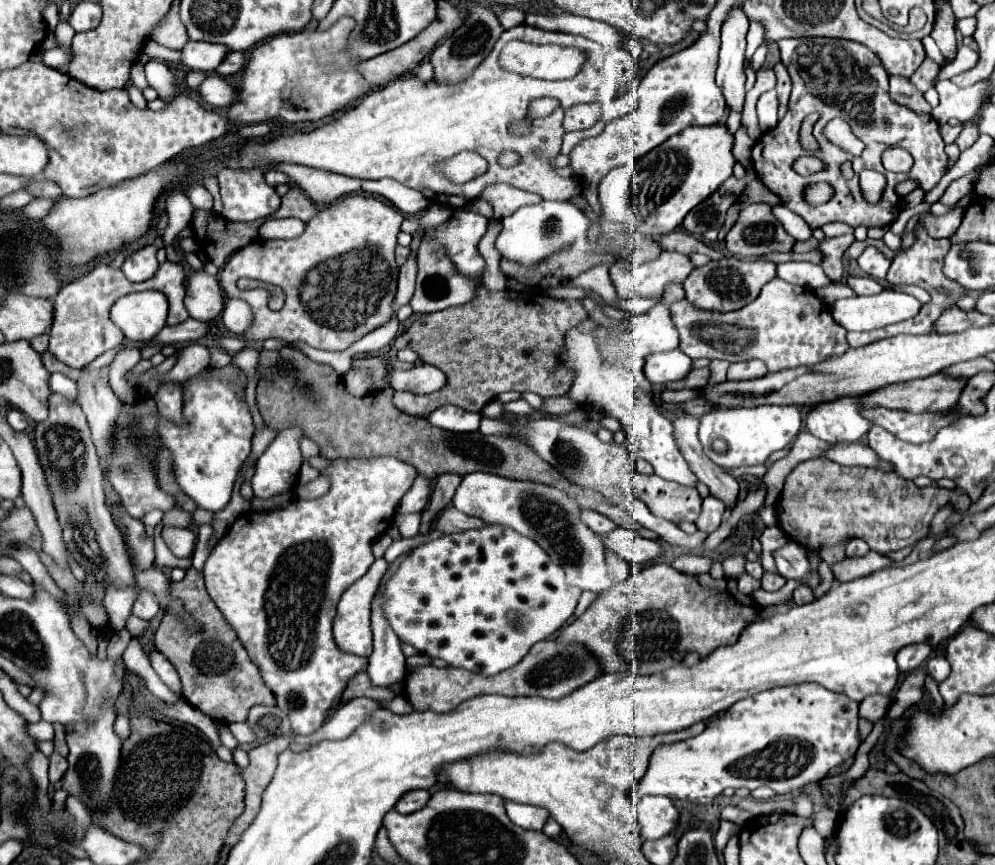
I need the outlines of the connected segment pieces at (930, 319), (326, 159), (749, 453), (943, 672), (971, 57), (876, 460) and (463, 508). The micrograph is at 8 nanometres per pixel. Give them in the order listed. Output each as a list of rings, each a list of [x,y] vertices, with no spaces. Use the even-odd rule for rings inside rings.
[[[921,224],[915,226],[915,242],[911,248],[899,252],[893,262],[891,262],[891,268],[887,272],[887,282],[889,284],[915,284],[915,286],[921,286],[921,288],[927,288],[927,292],[931,294],[931,302],[923,306],[921,314],[917,314],[915,318],[907,320],[901,324],[901,332],[905,334],[929,334],[931,332],[931,326],[935,322],[935,318],[939,318],[939,314],[949,308],[949,306],[955,306],[955,300],[959,296],[963,296],[963,288],[961,286],[955,286],[953,282],[947,282],[947,278],[943,278],[941,274],[941,268],[943,268],[943,254],[947,254],[947,250],[951,248],[951,242],[947,238],[931,238],[925,228]]]
[[[527,24],[509,28],[501,34],[491,54],[473,70],[473,74],[457,84],[445,82],[421,82],[417,76],[399,78],[393,84],[387,84],[383,90],[373,90],[367,94],[355,108],[349,108],[337,120],[315,128],[311,132],[297,132],[291,136],[279,136],[269,142],[249,142],[239,150],[231,152],[227,160],[227,168],[231,170],[269,170],[277,164],[301,164],[325,172],[335,172],[351,178],[365,180],[381,180],[393,178],[407,188],[419,190],[425,198],[433,202],[443,202],[451,208],[463,208],[489,184],[505,182],[515,188],[537,192],[545,200],[567,200],[579,194],[579,186],[573,178],[562,178],[551,166],[551,160],[559,154],[563,141],[563,114],[567,108],[583,102],[599,100],[601,86],[601,68],[603,68],[603,46],[587,40],[583,36],[565,34],[565,32],[547,32],[541,28],[531,28]],[[509,40],[525,40],[525,42],[561,42],[569,46],[583,48],[587,52],[587,62],[581,72],[571,80],[547,82],[535,80],[527,76],[515,76],[499,70],[497,56],[503,48],[503,42]],[[553,96],[561,102],[561,106],[549,114],[547,118],[531,120],[531,128],[527,134],[511,134],[509,124],[527,118],[527,106],[535,98]],[[463,150],[475,150],[489,162],[489,170],[483,178],[475,182],[467,182],[463,186],[449,182],[441,174],[435,172],[435,162],[447,160]],[[505,150],[515,150],[523,156],[523,160],[507,170],[497,164],[497,158]],[[437,194],[445,194],[449,198],[435,198]]]
[[[753,406],[753,408],[719,408],[701,416],[699,440],[703,452],[721,468],[739,468],[765,464],[771,452],[783,450],[795,440],[801,428],[799,406]]]
[[[935,654],[935,656],[931,656],[926,662],[927,672],[937,684],[941,684],[949,674],[951,674],[951,666],[949,666],[949,662],[947,662],[947,658],[945,656],[941,656],[941,654]]]
[[[961,46],[959,52],[957,52],[955,62],[947,64],[945,68],[941,68],[941,72],[937,74],[937,82],[949,80],[949,78],[953,78],[953,76],[957,76],[957,74],[961,74],[961,72],[973,68],[973,66],[977,64],[977,58],[979,58],[979,56],[977,56],[975,50],[971,50],[969,46]]]
[[[857,442],[857,444],[837,444],[829,448],[825,458],[833,458],[835,462],[847,464],[847,466],[865,466],[865,468],[879,468],[883,472],[893,472],[893,464],[881,460],[869,446]]]
[[[473,472],[463,476],[453,496],[453,506],[467,516],[483,518],[489,524],[511,526],[519,534],[535,540],[551,556],[551,560],[565,570],[569,584],[577,586],[579,590],[603,594],[615,586],[607,570],[605,548],[599,542],[599,536],[593,530],[587,530],[583,522],[579,522],[579,506],[557,488]]]

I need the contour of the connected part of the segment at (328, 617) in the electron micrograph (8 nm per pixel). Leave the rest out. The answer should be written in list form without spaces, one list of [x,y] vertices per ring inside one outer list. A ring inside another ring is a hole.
[[[371,458],[371,460],[337,460],[333,462],[325,474],[331,478],[331,490],[321,496],[321,498],[313,498],[313,500],[293,500],[285,510],[277,510],[277,512],[245,512],[241,514],[233,526],[227,530],[227,534],[223,536],[223,540],[213,548],[213,552],[209,554],[207,562],[205,562],[205,570],[203,570],[203,576],[205,576],[205,588],[211,596],[211,600],[217,604],[217,608],[223,612],[223,616],[227,618],[227,622],[233,626],[233,630],[237,632],[239,640],[243,642],[245,650],[249,652],[249,658],[255,660],[255,664],[259,666],[261,670],[261,678],[263,682],[271,688],[271,692],[275,694],[277,698],[277,706],[289,716],[291,720],[291,730],[295,734],[313,734],[327,718],[327,712],[331,710],[333,702],[343,694],[343,690],[347,688],[349,680],[353,676],[357,676],[359,672],[363,672],[367,668],[367,658],[363,656],[355,656],[355,654],[347,654],[343,650],[339,650],[335,646],[335,640],[333,640],[333,618],[335,618],[335,612],[337,612],[337,602],[341,598],[341,594],[355,582],[359,580],[367,570],[369,566],[375,562],[373,558],[373,552],[371,552],[371,546],[373,542],[379,538],[381,532],[387,532],[387,528],[391,526],[393,522],[393,514],[397,510],[397,504],[399,500],[405,496],[405,492],[413,486],[413,480],[417,476],[417,470],[407,464],[407,462],[401,462],[397,458]]]

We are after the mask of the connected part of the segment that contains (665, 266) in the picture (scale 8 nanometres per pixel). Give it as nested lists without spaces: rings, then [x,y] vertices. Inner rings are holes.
[[[663,252],[657,260],[653,262],[645,262],[641,266],[625,266],[625,260],[617,260],[611,270],[611,282],[617,290],[619,300],[617,306],[619,309],[630,314],[643,314],[656,304],[663,302],[663,290],[671,284],[671,282],[683,282],[693,270],[693,264],[689,260],[689,256],[679,254],[679,252]]]

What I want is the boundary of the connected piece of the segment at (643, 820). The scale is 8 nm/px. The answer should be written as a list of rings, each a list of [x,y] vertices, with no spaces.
[[[647,796],[637,806],[637,818],[641,840],[657,840],[671,834],[677,828],[679,812],[669,798]]]

